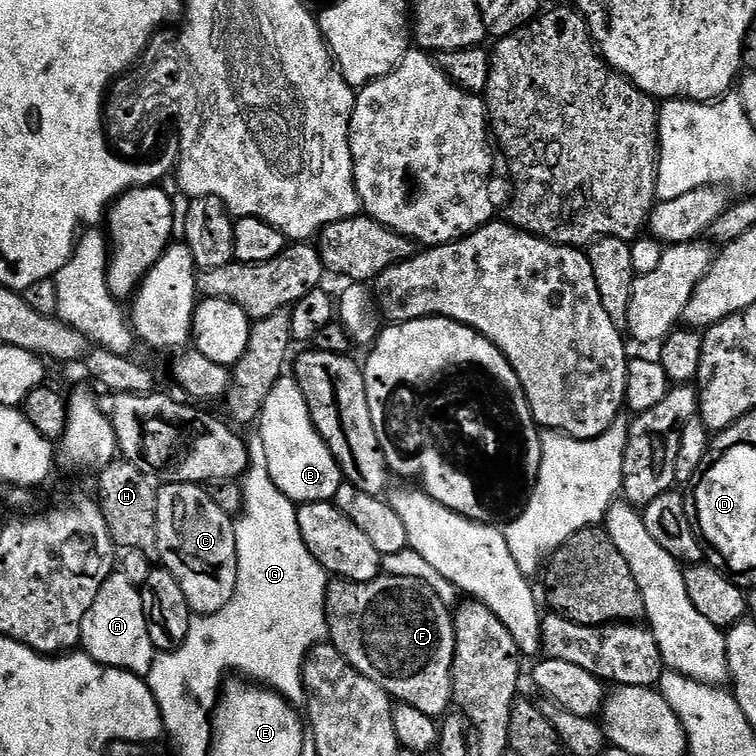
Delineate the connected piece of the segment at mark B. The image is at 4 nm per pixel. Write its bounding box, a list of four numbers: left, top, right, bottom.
[259,374,342,505]

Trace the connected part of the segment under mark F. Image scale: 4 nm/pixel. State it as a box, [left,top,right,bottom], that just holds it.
[324,576,456,718]

